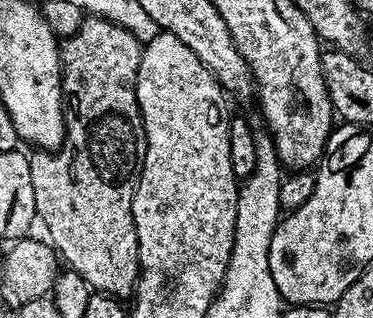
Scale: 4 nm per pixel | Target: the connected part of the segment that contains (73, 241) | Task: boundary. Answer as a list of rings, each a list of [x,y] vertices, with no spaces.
[[[91,17],[89,20],[83,21],[82,27],[75,34],[65,39],[61,43],[62,52],[62,93],[68,96],[68,109],[66,110],[66,139],[62,142],[62,148],[53,152],[49,150],[35,149],[29,155],[30,167],[32,168],[32,192],[36,192],[36,215],[46,225],[49,241],[55,250],[58,251],[59,259],[63,263],[66,262],[71,271],[79,274],[87,284],[91,291],[99,294],[110,294],[114,298],[123,300],[129,299],[133,295],[134,287],[138,284],[138,269],[140,268],[140,256],[138,255],[138,241],[136,240],[136,224],[132,216],[132,200],[134,193],[138,187],[140,180],[140,172],[144,164],[144,156],[146,155],[146,133],[144,132],[144,124],[142,123],[142,113],[140,112],[140,104],[134,89],[136,88],[136,80],[138,79],[138,69],[140,68],[140,60],[142,59],[143,43],[136,40],[136,36],[132,36],[132,32],[128,32],[124,28],[120,28],[116,24],[109,22],[107,18]]]

